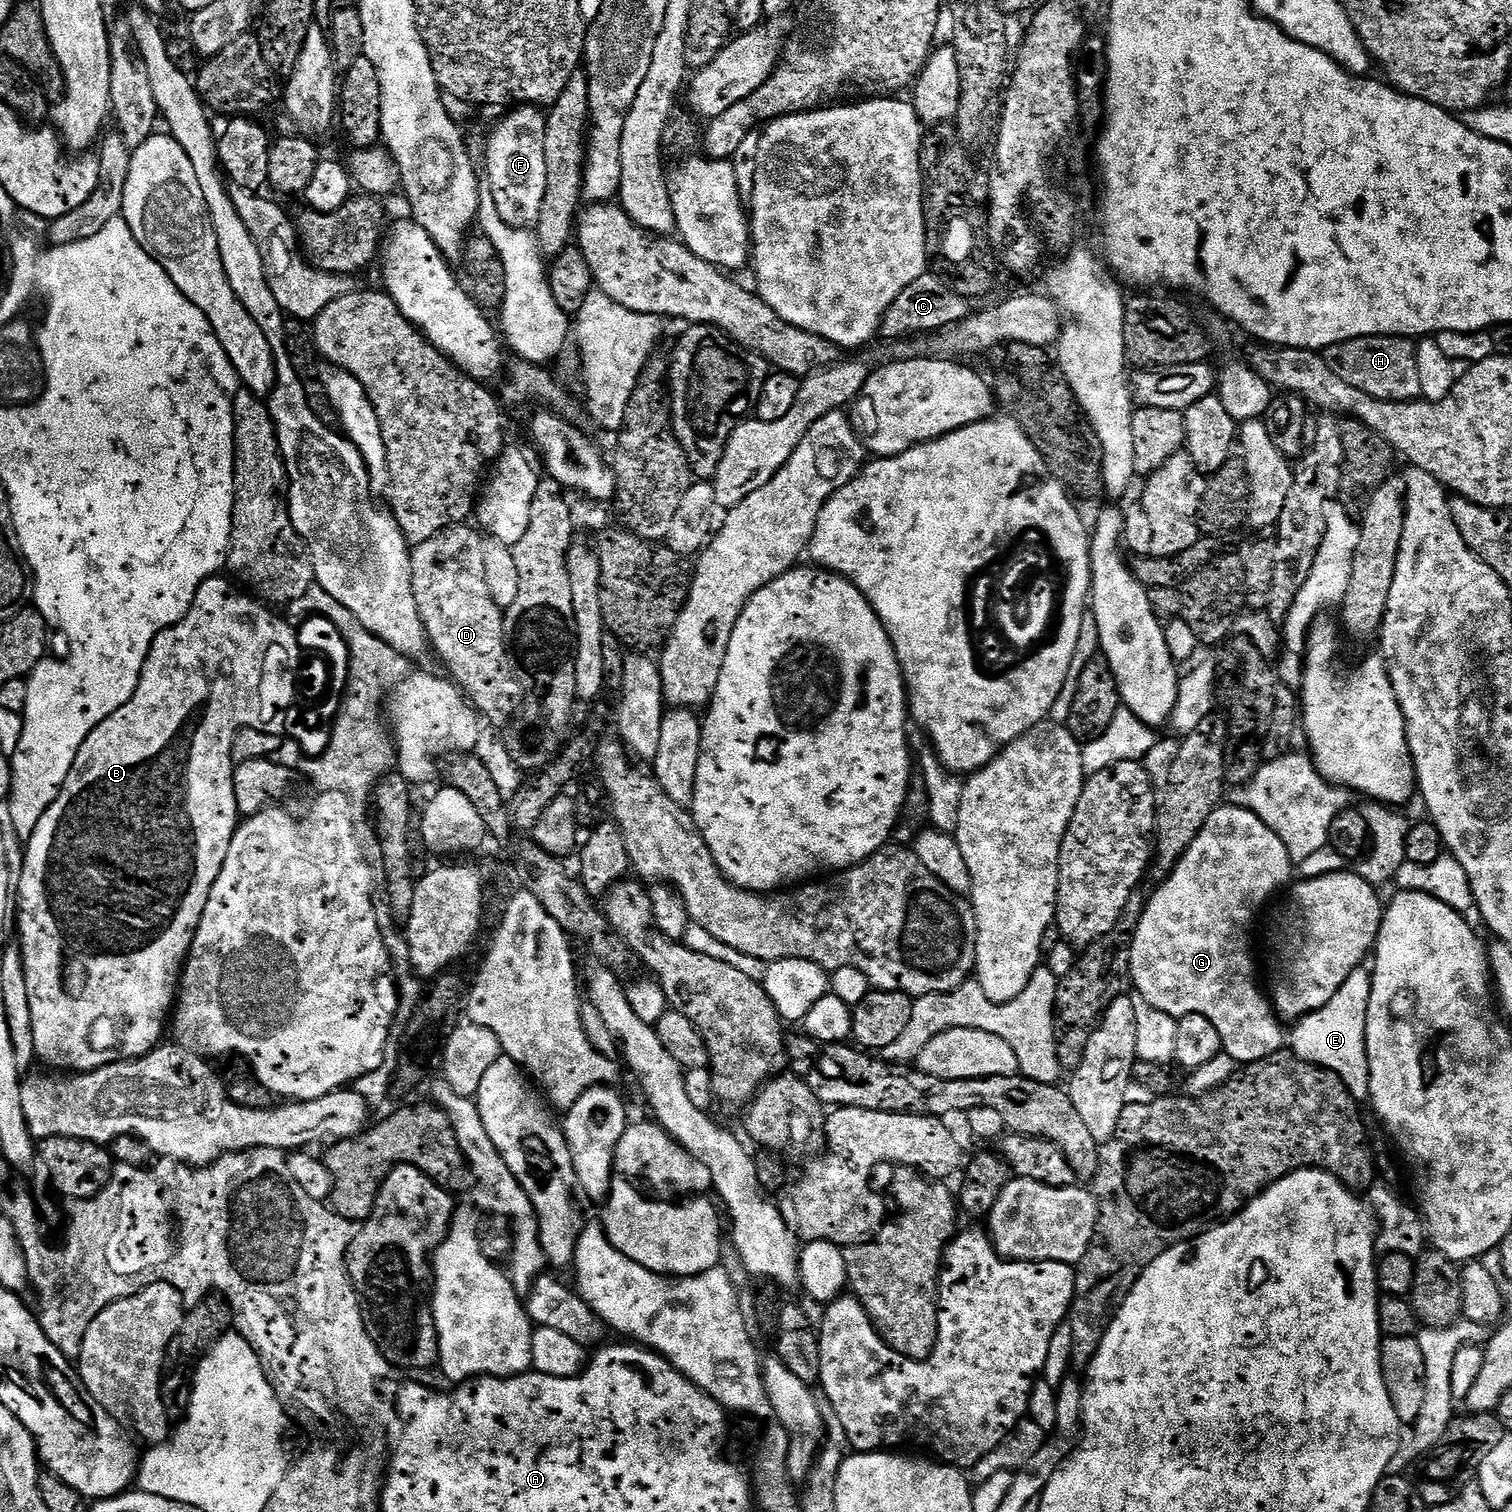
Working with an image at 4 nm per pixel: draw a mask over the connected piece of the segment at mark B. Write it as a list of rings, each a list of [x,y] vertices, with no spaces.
[[[217,574],[202,582],[186,618],[182,618],[174,627],[162,630],[162,634],[154,638],[134,698],[130,698],[130,702],[126,702],[122,710],[106,718],[106,722],[102,722],[92,731],[90,738],[82,742],[82,750],[78,750],[78,758],[74,758],[74,766],[66,782],[60,787],[58,798],[52,803],[50,810],[42,814],[34,834],[26,842],[24,869],[18,881],[18,942],[24,955],[26,994],[30,994],[30,1022],[34,1026],[36,1060],[49,1069],[63,1070],[68,1074],[93,1072],[119,1060],[137,1060],[165,1039],[164,1023],[167,1020],[169,1023],[170,1013],[178,999],[184,962],[188,959],[188,952],[206,910],[206,902],[210,898],[210,890],[214,890],[214,882],[218,882],[218,874],[226,862],[226,854],[230,854],[230,842],[238,827],[232,777],[234,734],[239,728],[264,728],[264,716],[268,720],[274,719],[275,704],[280,700],[276,692],[284,692],[285,705],[292,706],[297,703],[299,646],[295,627],[283,615],[275,616],[272,613],[275,611],[267,603],[241,590],[231,579],[228,581],[223,580],[224,578],[223,575]]]

